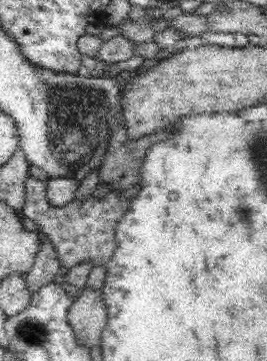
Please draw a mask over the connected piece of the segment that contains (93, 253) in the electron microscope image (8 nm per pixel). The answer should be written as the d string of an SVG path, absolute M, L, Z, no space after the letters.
M30 167L27 168L25 178L25 198L21 212L23 216L33 220L36 231L43 233L51 247L57 251L59 260L66 270L81 263L91 263L95 267L106 266L111 260L118 245L116 239L116 226L121 217L127 212L131 204L129 197L123 197L121 190L110 190L101 198L73 198L65 206L53 206L49 204L46 195L46 181L35 179L31 176Z

